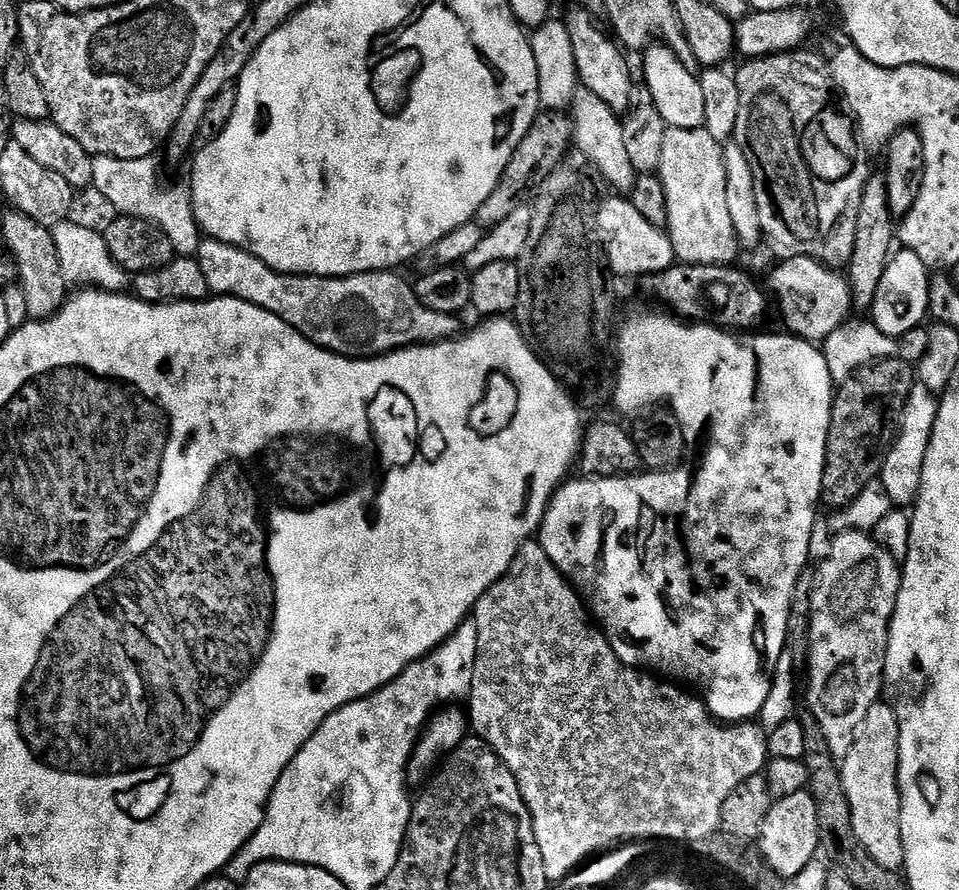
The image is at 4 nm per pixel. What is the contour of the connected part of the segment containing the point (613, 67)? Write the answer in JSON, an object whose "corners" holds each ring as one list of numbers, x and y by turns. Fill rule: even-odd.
{"corners":[[573,6,566,15,567,28,570,42,573,43,574,58,576,59,579,83,589,88,610,110,624,114,633,107,632,100,632,72,628,69,628,60,623,56,621,45,607,31,596,25,597,17,581,8],[621,52,621,53,620,53]]}

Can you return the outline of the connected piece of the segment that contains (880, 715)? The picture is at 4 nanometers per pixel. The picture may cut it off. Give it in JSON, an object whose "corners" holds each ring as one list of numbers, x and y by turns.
{"corners":[[877,702,866,714,866,722,839,769,857,842,883,868,899,869,904,851,900,833,900,727,891,703]]}

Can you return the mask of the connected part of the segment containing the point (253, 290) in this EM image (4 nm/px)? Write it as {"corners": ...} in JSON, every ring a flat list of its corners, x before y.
{"corners":[[211,238,201,239,198,259,202,274,206,274,209,293,233,296,250,302,257,310,272,312,292,328,298,329,313,344,325,348,328,352,337,352,340,356,375,358,401,348,439,344,441,340,453,339,461,331,459,315,438,314,422,306,422,302,418,302,416,297,415,287,411,283,407,284,402,277,396,276,400,274,392,270,363,272,353,276,294,276,286,272,275,272,254,254]]}

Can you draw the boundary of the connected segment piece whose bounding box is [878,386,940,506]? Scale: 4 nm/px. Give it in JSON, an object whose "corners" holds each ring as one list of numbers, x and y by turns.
{"corners":[[923,386,913,388,910,398,904,407,904,415,900,422,900,431,896,441,888,449,888,457,878,480,883,484,893,505,912,506,920,494,923,482,924,463,931,444,932,431,935,428,936,415,940,412,937,393]]}

